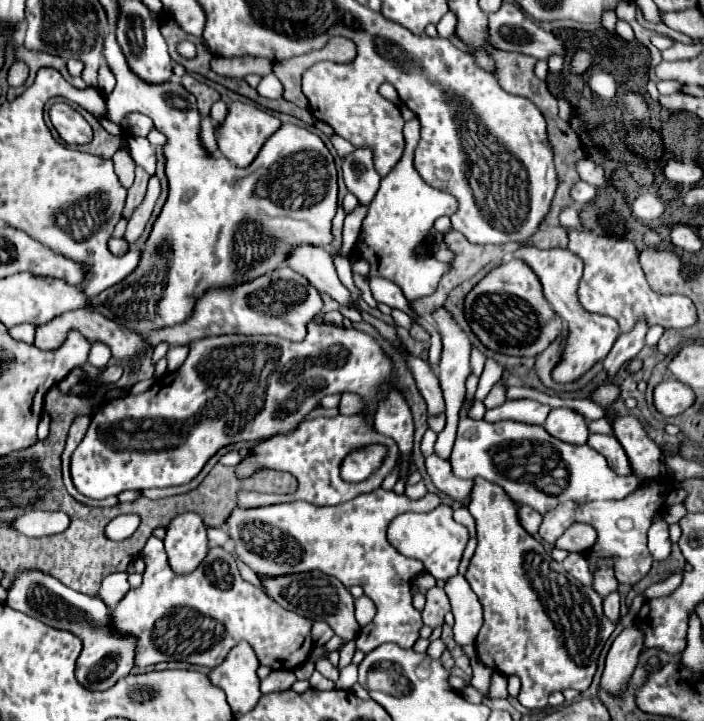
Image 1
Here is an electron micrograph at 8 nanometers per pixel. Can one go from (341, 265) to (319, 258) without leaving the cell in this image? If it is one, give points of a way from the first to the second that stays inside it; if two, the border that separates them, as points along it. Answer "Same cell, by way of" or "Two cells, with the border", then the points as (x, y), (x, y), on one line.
Two cells, with the border (333, 254), (332, 259), (339, 280), (341, 281), (341, 284), (345, 286), (345, 288), (348, 288), (352, 292), (352, 295), (354, 297), (358, 298)

